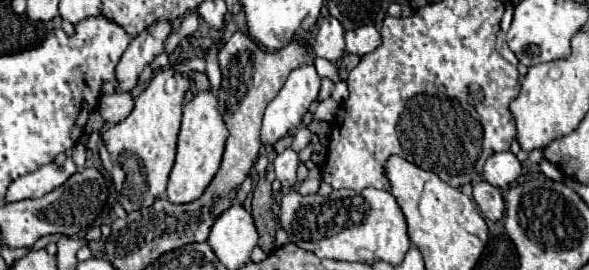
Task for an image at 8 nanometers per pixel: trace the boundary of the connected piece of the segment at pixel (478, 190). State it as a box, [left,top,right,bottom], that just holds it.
[473,181,505,221]

